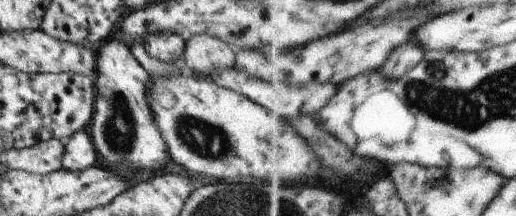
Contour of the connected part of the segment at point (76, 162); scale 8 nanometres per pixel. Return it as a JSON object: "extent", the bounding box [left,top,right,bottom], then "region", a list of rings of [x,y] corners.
{"extent":[61,128,95,171],"region":[[[86,128],[78,129],[63,142],[61,168],[65,171],[81,170],[94,164],[95,148]]]}

